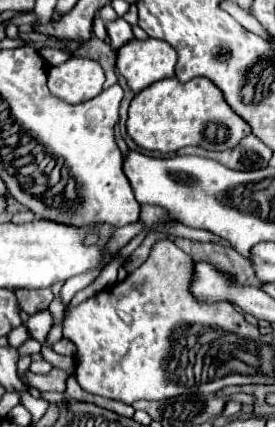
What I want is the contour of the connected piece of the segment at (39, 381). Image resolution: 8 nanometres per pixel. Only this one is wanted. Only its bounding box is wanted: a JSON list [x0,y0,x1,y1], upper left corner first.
[22,368,68,392]

